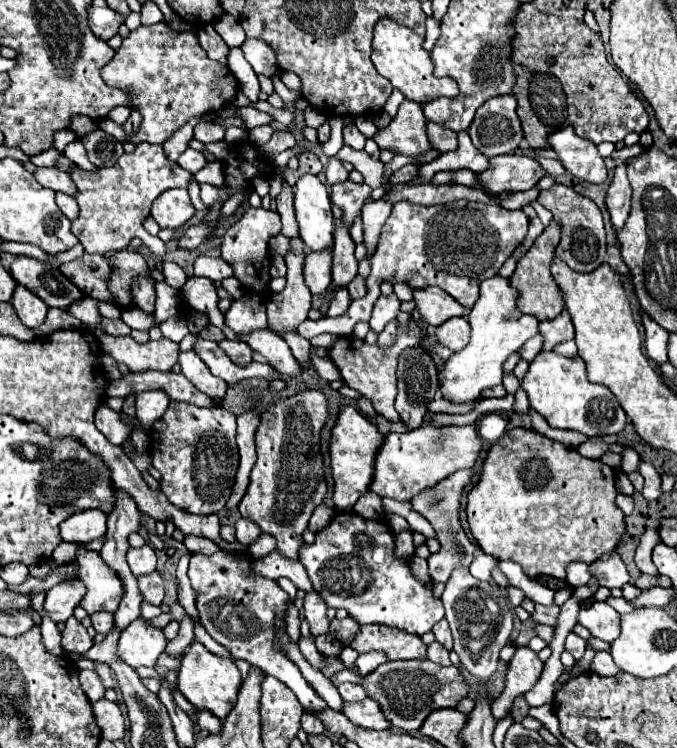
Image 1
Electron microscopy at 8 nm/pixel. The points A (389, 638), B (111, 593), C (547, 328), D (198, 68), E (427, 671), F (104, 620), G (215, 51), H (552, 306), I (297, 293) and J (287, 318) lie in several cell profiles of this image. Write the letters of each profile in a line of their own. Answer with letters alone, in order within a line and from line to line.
A
B
C
D
E
F
G
H
I J

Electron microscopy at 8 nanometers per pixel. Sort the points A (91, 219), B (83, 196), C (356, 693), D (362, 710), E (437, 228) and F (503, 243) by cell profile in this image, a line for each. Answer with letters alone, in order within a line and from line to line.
A B
C
D
E F

